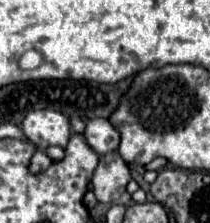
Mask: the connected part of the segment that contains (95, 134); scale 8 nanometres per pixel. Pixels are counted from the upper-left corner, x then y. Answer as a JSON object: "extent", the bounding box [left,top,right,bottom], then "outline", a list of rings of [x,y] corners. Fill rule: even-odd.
{"extent":[83,118,119,154],"outline":[[[95,118],[95,120],[89,120],[85,124],[85,130],[83,130],[83,138],[87,142],[89,148],[93,148],[97,154],[107,154],[107,152],[113,152],[117,150],[119,146],[119,132],[111,126],[109,120],[105,118]]]}

